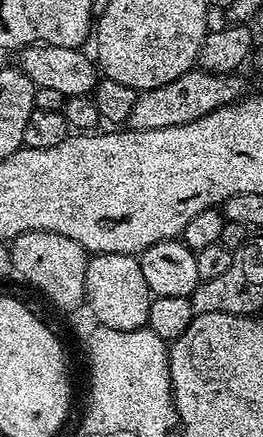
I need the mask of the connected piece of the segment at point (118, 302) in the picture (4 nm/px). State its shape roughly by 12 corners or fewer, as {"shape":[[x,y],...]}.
{"shape":[[131,253],[89,256],[97,326],[147,326],[153,296]]}

